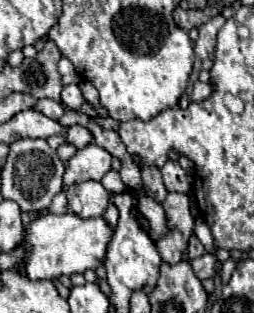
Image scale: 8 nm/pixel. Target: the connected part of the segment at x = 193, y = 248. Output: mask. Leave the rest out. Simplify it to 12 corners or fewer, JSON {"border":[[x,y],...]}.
{"border":[[190,235],[188,257],[196,259],[206,253],[196,235]]}

